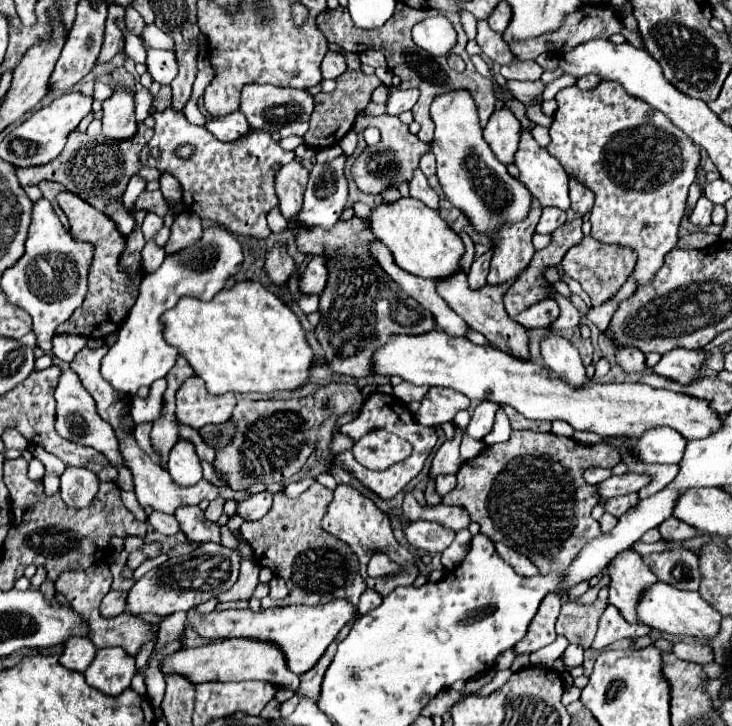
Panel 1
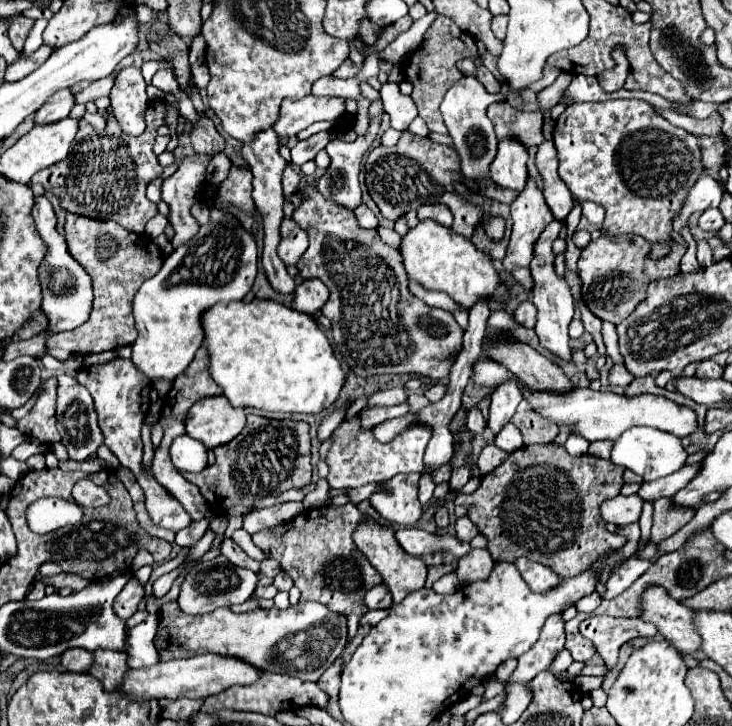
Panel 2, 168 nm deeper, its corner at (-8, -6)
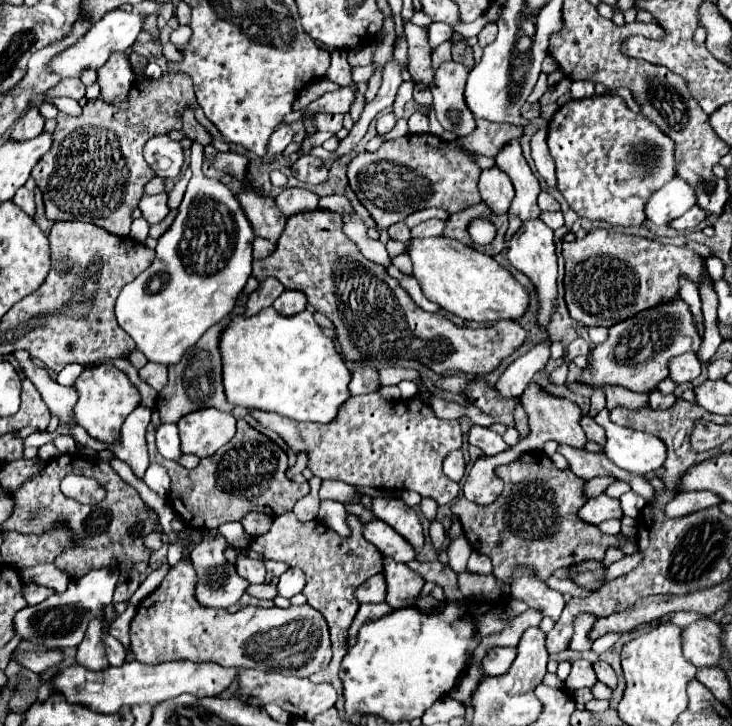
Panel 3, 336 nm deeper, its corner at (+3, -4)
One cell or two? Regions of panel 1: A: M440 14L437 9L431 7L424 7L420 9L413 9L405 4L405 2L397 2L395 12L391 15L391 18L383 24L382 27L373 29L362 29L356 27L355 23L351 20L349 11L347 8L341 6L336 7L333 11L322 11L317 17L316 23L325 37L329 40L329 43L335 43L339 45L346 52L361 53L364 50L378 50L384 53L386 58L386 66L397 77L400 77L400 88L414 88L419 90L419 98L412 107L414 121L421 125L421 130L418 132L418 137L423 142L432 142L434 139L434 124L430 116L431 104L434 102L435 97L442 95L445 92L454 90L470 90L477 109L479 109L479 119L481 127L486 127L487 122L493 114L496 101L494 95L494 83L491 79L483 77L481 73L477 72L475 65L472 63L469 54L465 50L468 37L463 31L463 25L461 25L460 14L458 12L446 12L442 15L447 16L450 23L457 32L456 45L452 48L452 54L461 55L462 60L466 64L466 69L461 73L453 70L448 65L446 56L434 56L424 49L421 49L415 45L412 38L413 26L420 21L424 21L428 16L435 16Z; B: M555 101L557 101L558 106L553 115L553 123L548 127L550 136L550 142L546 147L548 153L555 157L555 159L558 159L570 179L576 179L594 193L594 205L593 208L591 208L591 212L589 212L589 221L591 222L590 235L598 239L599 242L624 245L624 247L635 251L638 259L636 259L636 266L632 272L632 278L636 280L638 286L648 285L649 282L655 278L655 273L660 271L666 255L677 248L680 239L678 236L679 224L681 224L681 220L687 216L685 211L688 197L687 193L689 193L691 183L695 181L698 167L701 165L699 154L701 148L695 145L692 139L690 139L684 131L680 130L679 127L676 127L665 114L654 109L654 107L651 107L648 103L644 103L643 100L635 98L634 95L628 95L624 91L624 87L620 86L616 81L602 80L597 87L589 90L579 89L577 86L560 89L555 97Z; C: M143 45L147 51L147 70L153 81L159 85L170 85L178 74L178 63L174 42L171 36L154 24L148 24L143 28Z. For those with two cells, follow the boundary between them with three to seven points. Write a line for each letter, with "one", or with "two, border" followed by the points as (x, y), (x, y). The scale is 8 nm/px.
A: one
B: one
C: two, border (146, 48), (153, 46), (169, 50), (173, 54)

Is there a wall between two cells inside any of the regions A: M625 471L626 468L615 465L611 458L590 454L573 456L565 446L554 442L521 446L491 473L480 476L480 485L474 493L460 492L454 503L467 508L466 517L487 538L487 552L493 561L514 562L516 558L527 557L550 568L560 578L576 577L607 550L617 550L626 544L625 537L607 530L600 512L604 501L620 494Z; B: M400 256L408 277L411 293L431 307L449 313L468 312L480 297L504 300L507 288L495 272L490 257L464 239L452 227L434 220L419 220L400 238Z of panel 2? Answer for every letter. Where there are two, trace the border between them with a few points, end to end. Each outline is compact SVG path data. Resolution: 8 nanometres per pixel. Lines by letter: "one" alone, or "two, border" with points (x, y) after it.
A: one
B: two, border (408, 282), (415, 281), (425, 289), (442, 291), (468, 309)

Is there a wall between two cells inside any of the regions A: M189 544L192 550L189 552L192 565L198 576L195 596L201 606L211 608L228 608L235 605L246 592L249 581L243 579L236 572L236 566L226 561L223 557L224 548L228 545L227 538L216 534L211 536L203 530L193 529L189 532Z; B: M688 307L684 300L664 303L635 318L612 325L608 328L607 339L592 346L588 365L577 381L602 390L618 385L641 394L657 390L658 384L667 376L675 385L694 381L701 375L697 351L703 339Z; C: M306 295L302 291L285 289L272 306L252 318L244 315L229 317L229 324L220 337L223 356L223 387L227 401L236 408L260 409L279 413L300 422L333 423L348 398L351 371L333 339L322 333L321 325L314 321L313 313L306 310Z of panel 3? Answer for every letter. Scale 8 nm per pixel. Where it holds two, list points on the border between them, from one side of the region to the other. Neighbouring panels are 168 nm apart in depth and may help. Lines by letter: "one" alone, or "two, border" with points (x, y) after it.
A: one
B: two, border (696, 352), (690, 350), (674, 355), (667, 362), (667, 372), (669, 375)
C: two, border (270, 306), (283, 316), (292, 316), (305, 310)

